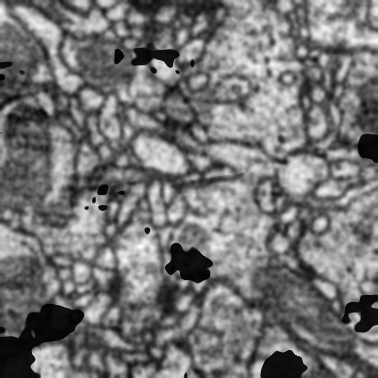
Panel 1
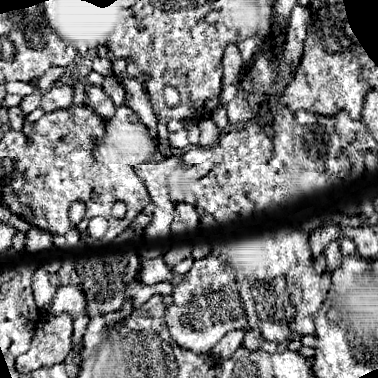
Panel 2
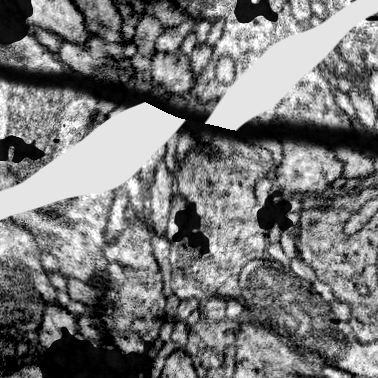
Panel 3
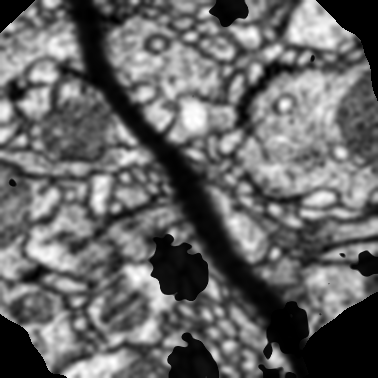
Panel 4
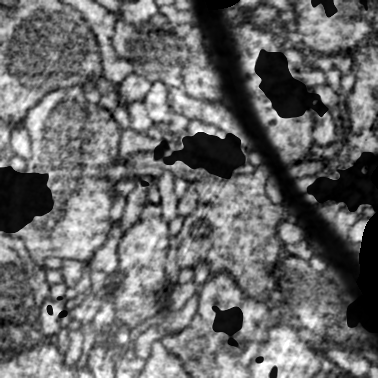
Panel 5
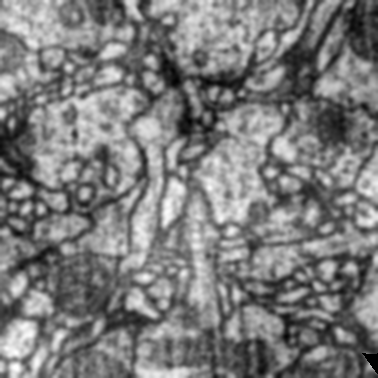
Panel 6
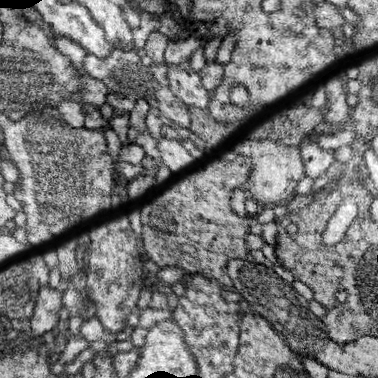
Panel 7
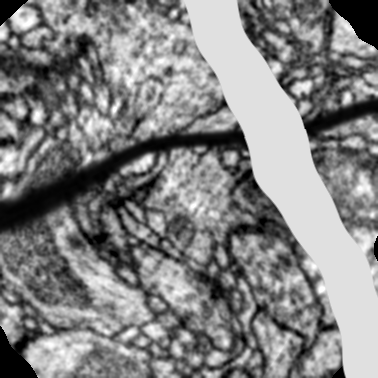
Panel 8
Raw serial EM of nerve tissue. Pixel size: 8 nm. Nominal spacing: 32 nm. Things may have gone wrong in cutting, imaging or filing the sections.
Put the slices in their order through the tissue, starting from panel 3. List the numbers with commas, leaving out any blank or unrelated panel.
3, 7, 8, 1, 5, 2, 6, 4

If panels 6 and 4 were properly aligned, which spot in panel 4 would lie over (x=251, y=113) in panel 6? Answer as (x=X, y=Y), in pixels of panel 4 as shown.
(x=250, y=228)

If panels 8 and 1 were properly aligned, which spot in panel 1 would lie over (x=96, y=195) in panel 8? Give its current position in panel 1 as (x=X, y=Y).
(x=103, y=164)

